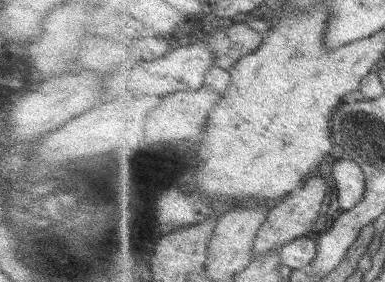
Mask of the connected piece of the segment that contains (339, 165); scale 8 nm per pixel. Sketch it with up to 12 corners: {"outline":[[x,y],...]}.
{"outline":[[349,157],[333,164],[340,210],[359,206],[366,187],[360,164]]}

